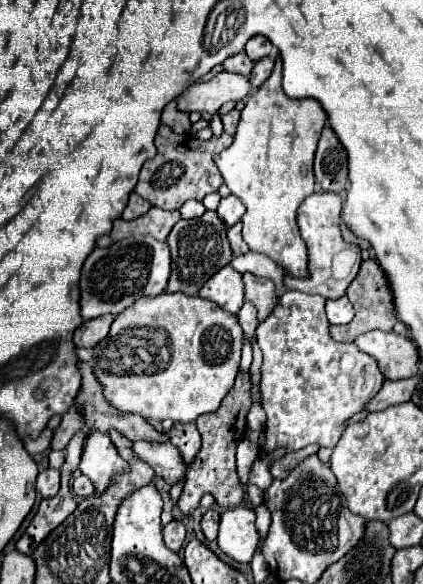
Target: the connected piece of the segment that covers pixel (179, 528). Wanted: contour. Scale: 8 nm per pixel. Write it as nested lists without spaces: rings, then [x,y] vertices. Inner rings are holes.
[[[171,521],[169,525],[163,527],[163,539],[165,545],[177,553],[185,541],[185,525],[181,521]]]

